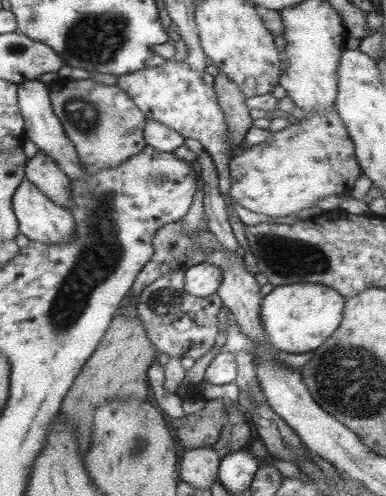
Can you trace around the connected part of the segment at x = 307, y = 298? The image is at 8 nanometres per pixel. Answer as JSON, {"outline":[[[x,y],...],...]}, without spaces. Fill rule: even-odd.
{"outline":[[[319,283],[281,285],[263,296],[259,322],[272,348],[288,353],[311,352],[318,348],[342,319],[344,297],[333,288]]]}

